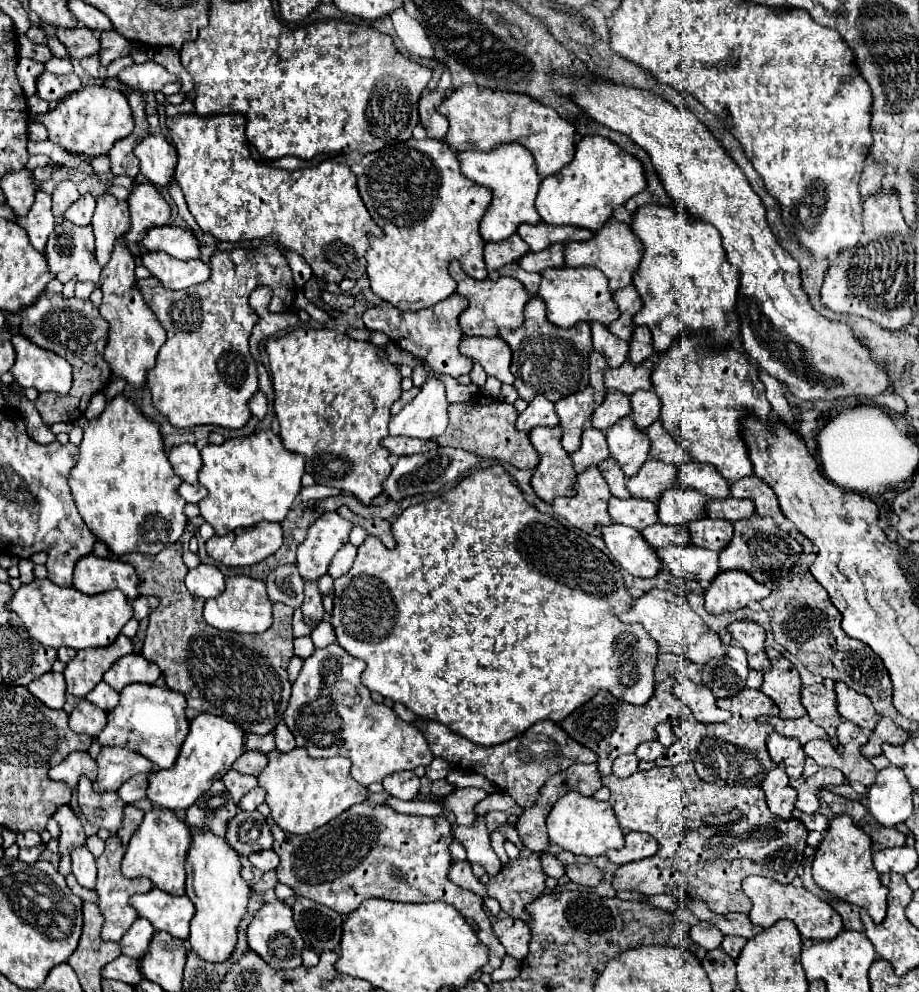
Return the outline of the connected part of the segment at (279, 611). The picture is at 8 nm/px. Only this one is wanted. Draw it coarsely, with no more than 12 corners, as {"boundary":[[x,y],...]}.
{"boundary":[[183,548],[121,556],[161,600],[141,654],[209,712],[267,734],[291,694],[293,608],[217,630]]}

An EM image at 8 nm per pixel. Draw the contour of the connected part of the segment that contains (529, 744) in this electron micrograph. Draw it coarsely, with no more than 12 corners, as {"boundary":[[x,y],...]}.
{"boundary":[[557,722],[479,746],[415,726],[435,758],[485,776],[527,810],[555,772],[597,762]]}

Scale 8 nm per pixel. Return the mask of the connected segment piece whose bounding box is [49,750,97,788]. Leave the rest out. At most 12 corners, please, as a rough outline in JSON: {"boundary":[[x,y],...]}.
{"boundary":[[75,750],[49,770],[49,778],[71,788],[81,776],[97,778],[97,764],[85,750]]}

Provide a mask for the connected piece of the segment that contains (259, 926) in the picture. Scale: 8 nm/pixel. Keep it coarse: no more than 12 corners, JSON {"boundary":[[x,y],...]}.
{"boundary":[[267,902],[247,928],[249,948],[275,970],[301,966],[293,912]]}

